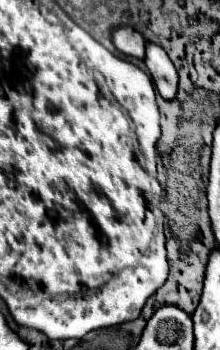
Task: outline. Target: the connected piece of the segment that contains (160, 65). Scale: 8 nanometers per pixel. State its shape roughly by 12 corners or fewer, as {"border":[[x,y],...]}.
{"border":[[147,43],[145,65],[161,97],[173,99],[177,71],[159,45]]}

